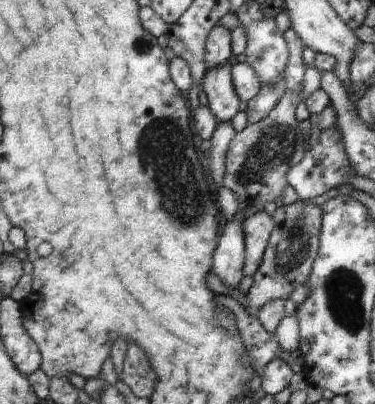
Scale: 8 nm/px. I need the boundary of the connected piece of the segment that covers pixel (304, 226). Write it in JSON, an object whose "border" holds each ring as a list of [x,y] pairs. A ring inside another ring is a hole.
{"border":[[[302,200],[293,205],[284,205],[279,208],[274,216],[277,227],[272,235],[269,249],[267,250],[263,267],[255,274],[254,285],[248,294],[249,300],[243,304],[249,314],[252,314],[256,318],[259,318],[259,312],[269,304],[269,302],[275,302],[275,300],[288,300],[293,298],[293,292],[299,290],[300,284],[309,282],[309,278],[313,276],[313,270],[319,258],[321,251],[323,235],[323,208],[311,200]]]}

